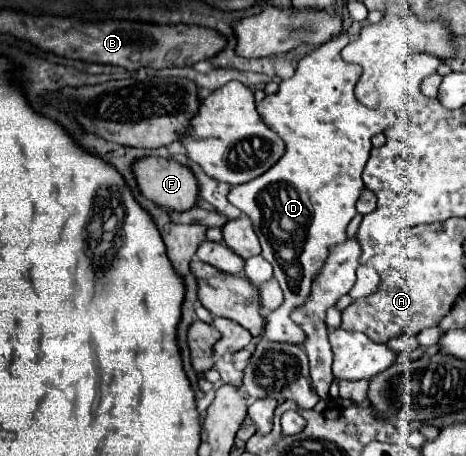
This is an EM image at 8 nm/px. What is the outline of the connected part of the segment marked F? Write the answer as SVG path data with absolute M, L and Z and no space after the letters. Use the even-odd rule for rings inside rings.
M149 156L149 158L137 160L133 170L135 170L139 190L143 192L143 196L147 196L149 200L157 202L161 208L175 210L175 212L185 212L185 210L189 210L189 208L193 208L197 204L199 182L197 182L195 174L191 172L191 168L187 168L187 166L179 164L179 162L175 164L175 160Z

